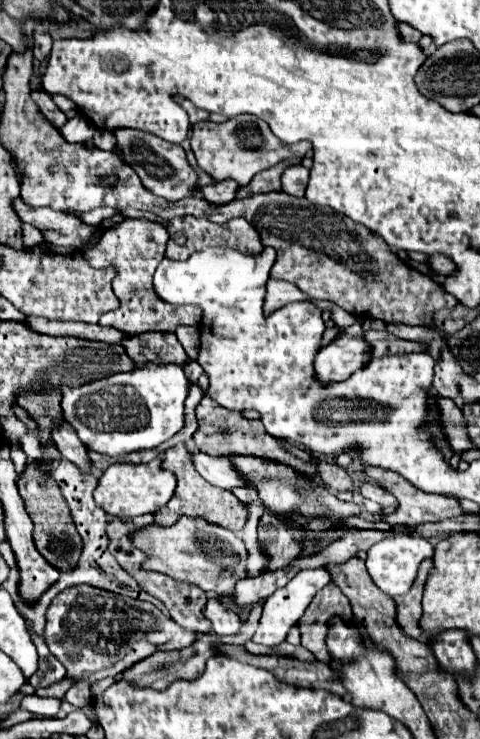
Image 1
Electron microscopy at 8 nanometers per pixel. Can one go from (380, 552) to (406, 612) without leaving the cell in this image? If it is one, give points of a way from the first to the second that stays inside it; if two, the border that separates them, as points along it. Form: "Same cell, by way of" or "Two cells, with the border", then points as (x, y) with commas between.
Two cells, with the border (393, 598), (404, 595), (409, 592), (409, 589), (412, 589), (420, 564), (425, 559), (432, 558)

